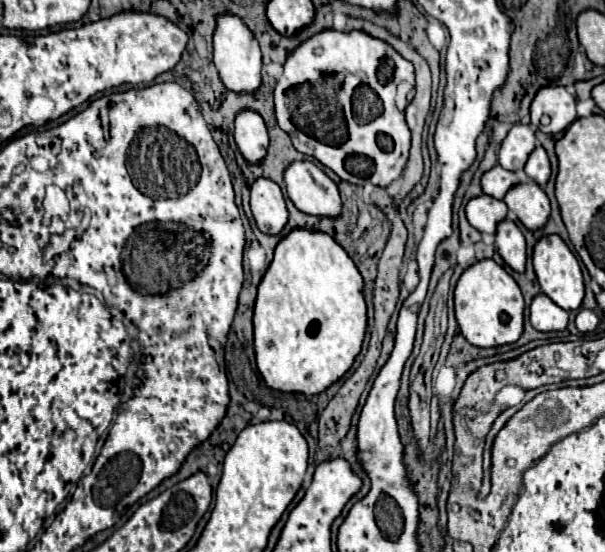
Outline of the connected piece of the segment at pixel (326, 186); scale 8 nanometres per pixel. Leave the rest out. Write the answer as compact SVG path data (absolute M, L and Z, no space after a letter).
M293 162L285 170L287 196L303 214L339 218L343 204L337 184L313 162Z

